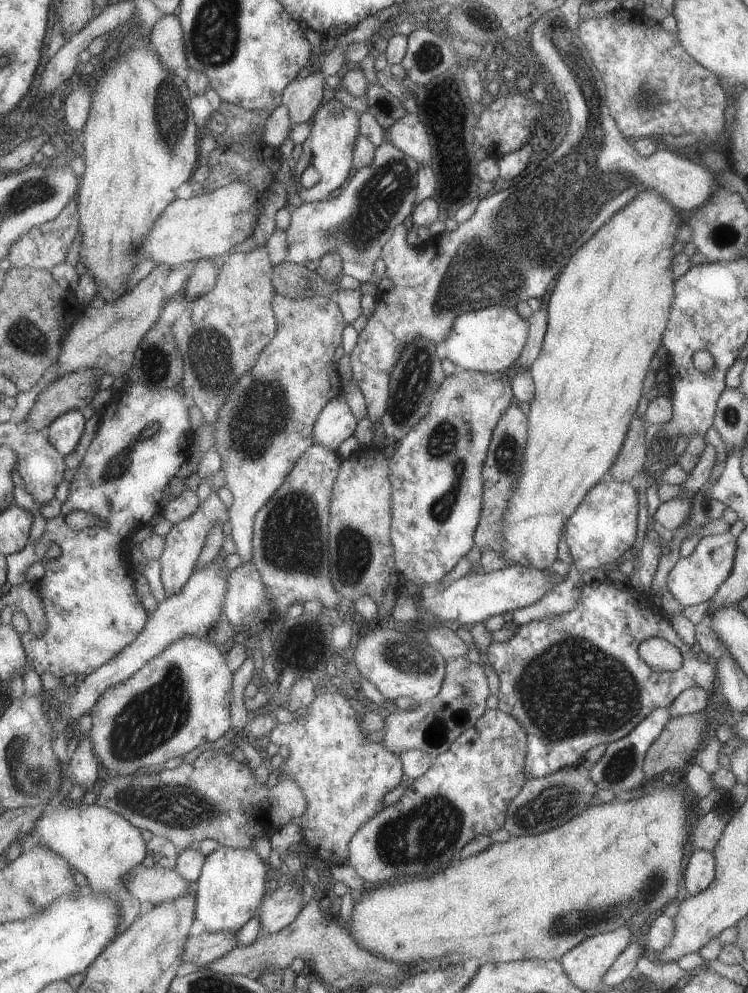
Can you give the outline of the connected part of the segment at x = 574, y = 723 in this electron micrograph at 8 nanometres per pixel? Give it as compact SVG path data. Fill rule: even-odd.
M608 581L583 585L573 610L518 625L511 639L489 643L486 655L500 682L496 708L513 716L526 734L524 775L527 779L547 776L564 766L579 765L586 750L625 736L654 708L667 709L678 694L692 686L702 688L708 694L716 690L713 662L708 665L698 662L695 654L689 651L689 642L679 640L671 622L655 614L646 603L629 586L617 589ZM651 637L662 638L679 651L682 663L677 670L654 671L641 660L637 654L639 643Z

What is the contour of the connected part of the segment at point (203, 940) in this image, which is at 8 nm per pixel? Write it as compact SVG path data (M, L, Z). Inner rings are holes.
M206 930L198 937L190 937L183 954L184 962L190 962L201 969L237 946L236 932L217 931L210 933Z

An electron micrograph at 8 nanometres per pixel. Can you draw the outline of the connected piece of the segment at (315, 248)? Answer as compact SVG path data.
M389 141L374 147L371 162L354 171L346 181L347 186L338 194L323 201L302 202L289 212L286 260L305 263L337 252L342 260L343 275L349 275L361 284L371 283L374 280L374 264L380 258L382 246L393 234L395 226L412 213L418 165Z

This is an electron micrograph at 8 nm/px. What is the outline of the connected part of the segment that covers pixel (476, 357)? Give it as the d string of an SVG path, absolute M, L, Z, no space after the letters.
M491 305L490 307L469 311L454 318L451 330L443 341L447 360L465 370L482 373L503 372L511 368L522 348L528 333L528 321L521 317L513 307Z

